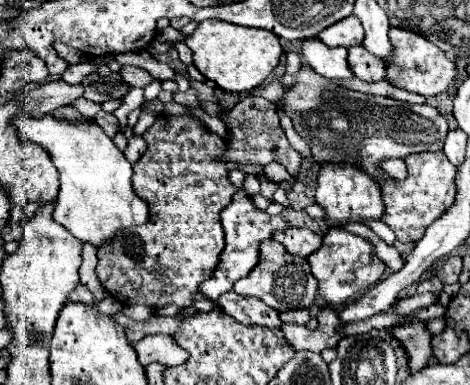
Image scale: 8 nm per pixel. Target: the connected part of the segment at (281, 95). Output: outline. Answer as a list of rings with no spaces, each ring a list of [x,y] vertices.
[[[302,68],[292,88],[286,88],[280,78],[274,78],[252,94],[274,104],[282,100],[284,112],[290,116],[294,130],[310,144],[318,164],[330,160],[352,164],[360,162],[376,182],[384,182],[388,178],[376,168],[380,160],[390,156],[406,158],[412,152],[442,150],[448,134],[446,118],[428,104],[406,104],[386,96],[348,90],[316,74],[312,68]]]

